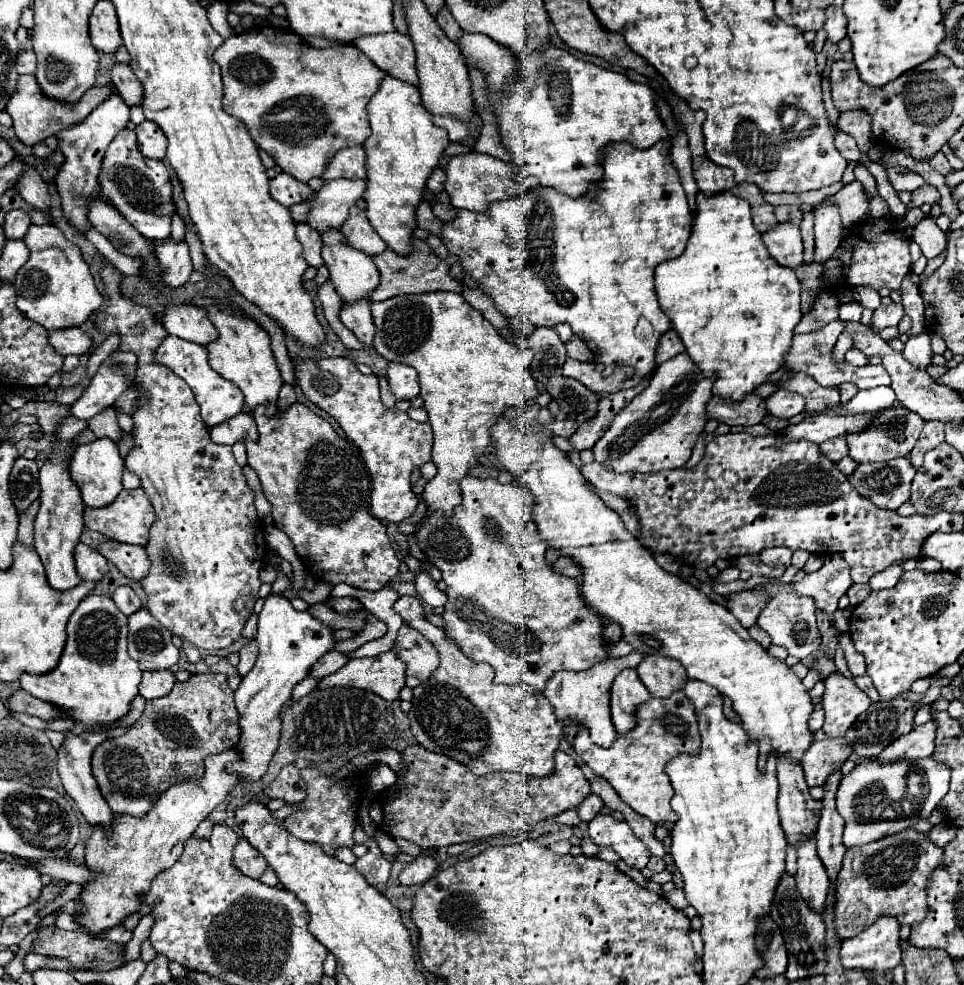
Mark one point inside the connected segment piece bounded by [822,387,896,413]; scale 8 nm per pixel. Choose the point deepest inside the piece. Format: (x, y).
(870, 399)

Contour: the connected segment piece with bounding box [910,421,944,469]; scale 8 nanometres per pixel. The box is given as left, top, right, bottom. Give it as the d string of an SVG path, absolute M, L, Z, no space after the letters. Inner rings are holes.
M928 421L924 423L924 429L916 441L916 447L910 453L912 465L918 469L924 463L924 455L934 449L938 443L944 441L944 425L938 425L938 421Z

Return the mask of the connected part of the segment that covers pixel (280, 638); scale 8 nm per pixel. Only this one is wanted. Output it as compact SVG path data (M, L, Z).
M268 595L264 609L258 615L258 659L252 671L242 677L240 687L234 691L234 703L240 713L240 739L234 745L238 759L226 763L226 773L236 775L240 781L254 783L264 777L272 755L280 741L280 709L292 697L292 689L310 675L312 665L334 649L334 629L312 617L308 611L296 611L282 595Z

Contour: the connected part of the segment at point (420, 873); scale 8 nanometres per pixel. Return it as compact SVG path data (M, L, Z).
M420 855L416 861L412 861L410 865L404 867L398 881L400 881L400 885L406 885L406 887L418 885L418 883L428 881L436 873L436 869L438 869L438 863L434 861L434 857Z

